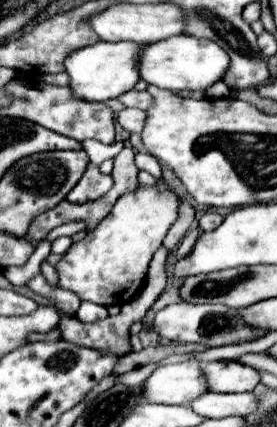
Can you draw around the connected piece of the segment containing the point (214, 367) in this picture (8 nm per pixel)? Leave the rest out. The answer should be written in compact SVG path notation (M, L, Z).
M234 360L200 362L210 392L250 392L258 382L258 372Z

